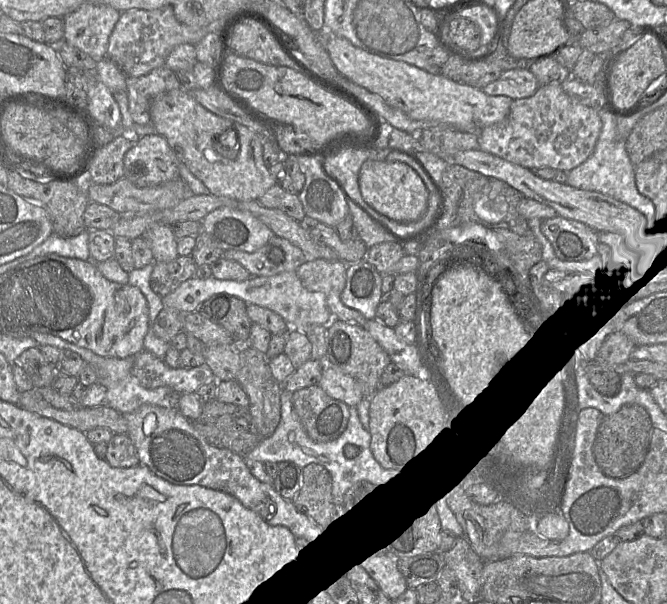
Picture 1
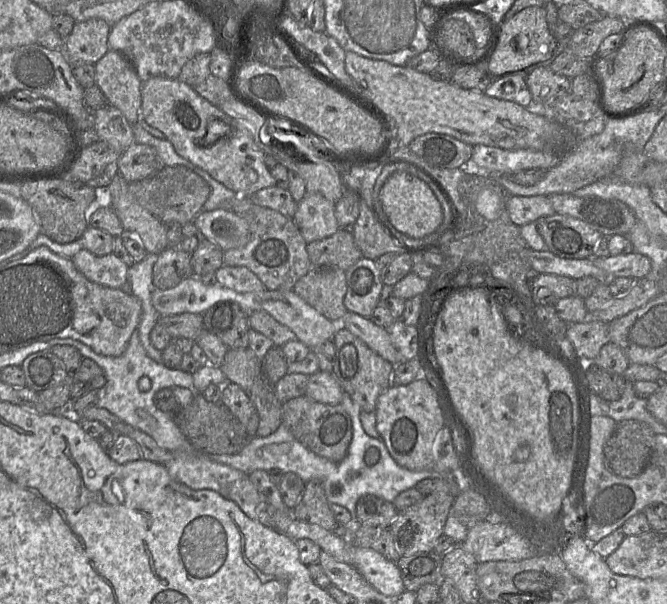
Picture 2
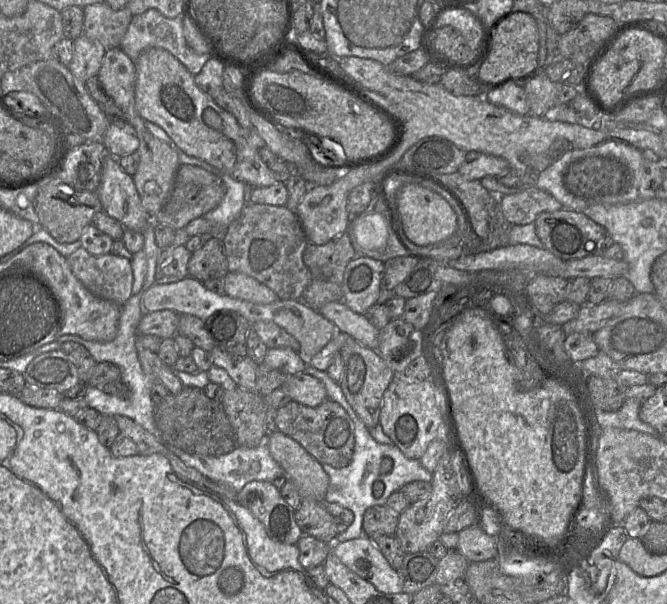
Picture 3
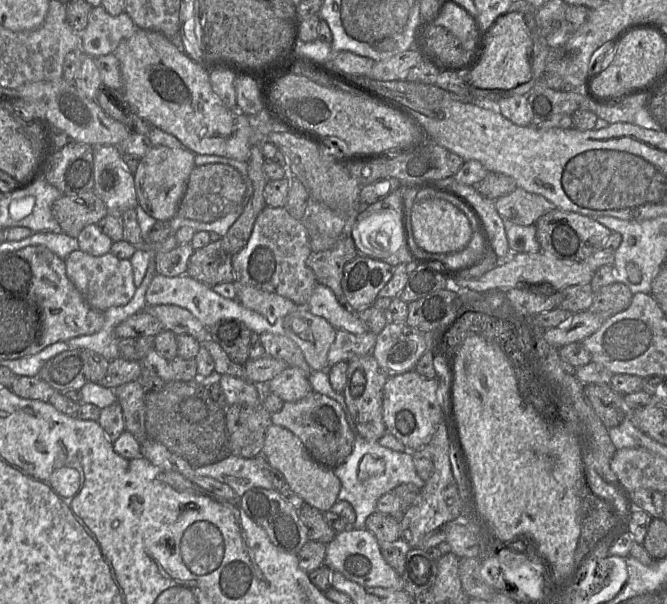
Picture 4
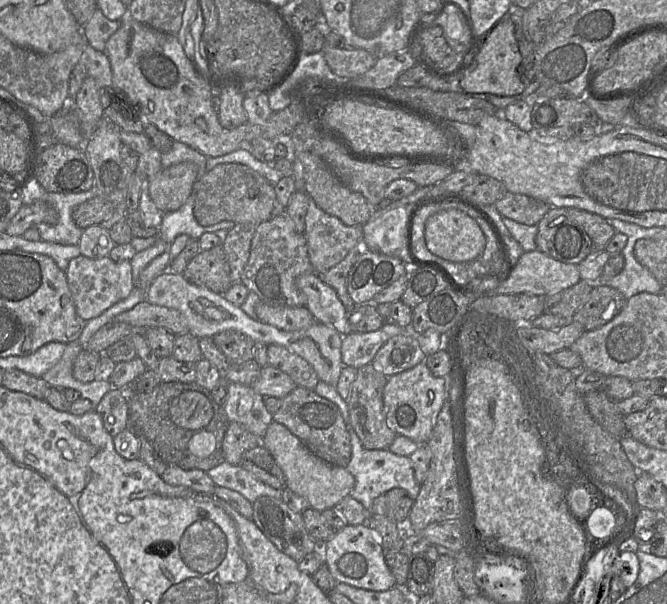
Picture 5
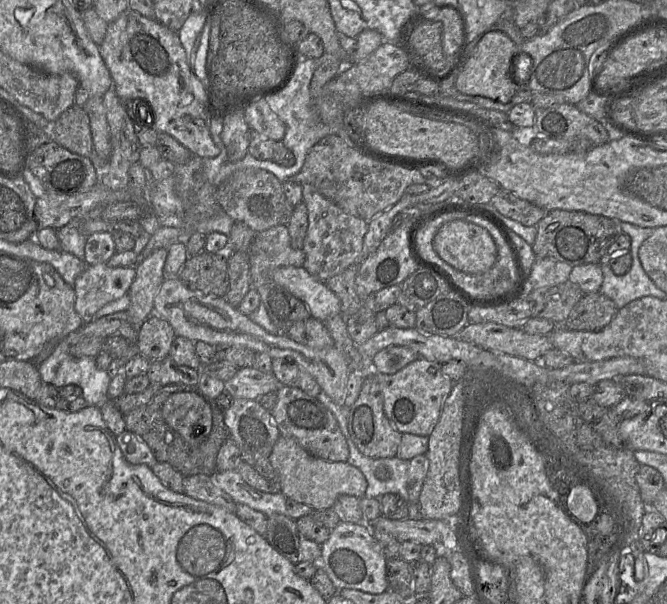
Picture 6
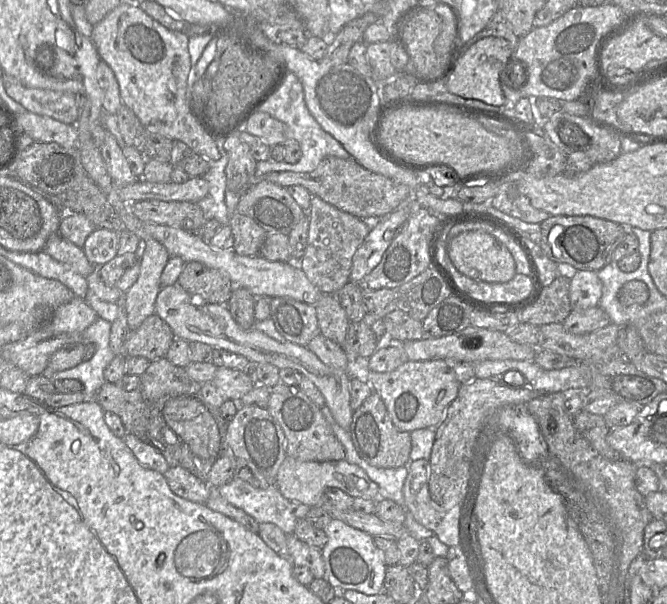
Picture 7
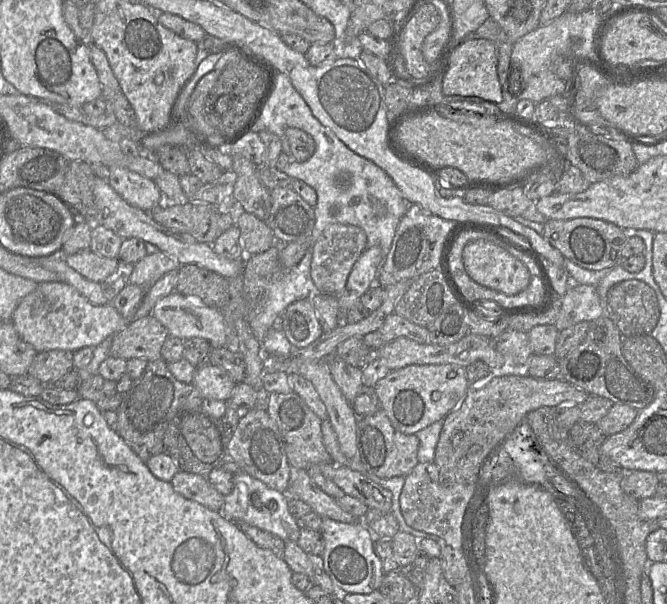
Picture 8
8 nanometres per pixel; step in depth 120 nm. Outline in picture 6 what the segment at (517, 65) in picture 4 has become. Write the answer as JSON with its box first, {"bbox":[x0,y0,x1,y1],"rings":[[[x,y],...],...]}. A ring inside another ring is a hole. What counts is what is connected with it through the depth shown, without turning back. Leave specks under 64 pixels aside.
{"bbox":[454,31,521,103],"rings":[[[500,31],[484,32],[480,41],[470,50],[464,63],[454,74],[457,74],[455,79],[456,89],[459,92],[469,96],[481,96],[501,103],[510,102],[517,91],[515,74],[516,61],[519,59],[519,57],[514,59],[513,55],[515,56],[515,53],[520,54],[521,52],[519,51],[519,48],[514,44],[514,42],[505,33]]]}

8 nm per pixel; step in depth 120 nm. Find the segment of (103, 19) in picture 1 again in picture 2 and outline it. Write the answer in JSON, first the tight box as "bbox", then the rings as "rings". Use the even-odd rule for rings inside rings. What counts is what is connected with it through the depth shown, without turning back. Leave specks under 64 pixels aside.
{"bbox":[63,18,111,64],"rings":[[[92,18],[76,22],[70,35],[64,40],[63,52],[72,62],[95,64],[109,50],[108,36],[111,25],[105,20]]]}

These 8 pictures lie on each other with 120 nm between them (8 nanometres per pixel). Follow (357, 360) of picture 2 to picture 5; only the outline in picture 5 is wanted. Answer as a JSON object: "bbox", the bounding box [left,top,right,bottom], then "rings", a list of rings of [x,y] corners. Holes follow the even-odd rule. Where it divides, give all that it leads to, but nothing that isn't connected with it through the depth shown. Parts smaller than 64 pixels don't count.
{"bbox":[347,363,396,450],"rings":[[[370,363],[357,369],[356,378],[350,386],[347,399],[350,422],[367,450],[387,450],[396,437],[396,433],[387,424],[384,412],[383,389],[387,379]]]}

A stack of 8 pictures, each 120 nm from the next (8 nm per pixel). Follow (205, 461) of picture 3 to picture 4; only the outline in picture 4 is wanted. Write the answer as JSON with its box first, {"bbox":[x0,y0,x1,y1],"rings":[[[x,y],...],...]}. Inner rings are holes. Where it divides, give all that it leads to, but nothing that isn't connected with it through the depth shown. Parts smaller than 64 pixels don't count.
{"bbox":[195,455,274,498],"rings":[[[230,455],[226,459],[195,469],[196,476],[212,477],[230,486],[237,498],[251,488],[274,489],[269,474],[254,458],[242,458]]]}

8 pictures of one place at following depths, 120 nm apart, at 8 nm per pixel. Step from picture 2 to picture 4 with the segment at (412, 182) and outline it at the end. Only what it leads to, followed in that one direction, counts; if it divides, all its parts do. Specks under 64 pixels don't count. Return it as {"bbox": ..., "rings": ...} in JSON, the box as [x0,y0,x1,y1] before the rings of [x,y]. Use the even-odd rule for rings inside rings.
{"bbox":[411,199,473,253],"rings":[[[443,199],[415,201],[411,210],[411,227],[416,246],[429,253],[450,253],[464,250],[469,244],[473,230],[471,217]]]}

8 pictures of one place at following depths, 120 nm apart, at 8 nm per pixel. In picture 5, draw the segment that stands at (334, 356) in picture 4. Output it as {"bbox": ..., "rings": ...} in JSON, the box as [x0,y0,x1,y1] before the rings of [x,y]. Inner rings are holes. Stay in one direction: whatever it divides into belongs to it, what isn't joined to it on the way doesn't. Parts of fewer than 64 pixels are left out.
{"bbox":[341,321,421,369],"rings":[[[386,321],[378,330],[366,333],[351,332],[342,335],[341,357],[344,366],[356,369],[373,362],[378,350],[396,335],[408,335],[416,340],[421,333],[412,326],[401,327],[392,321]]]}

